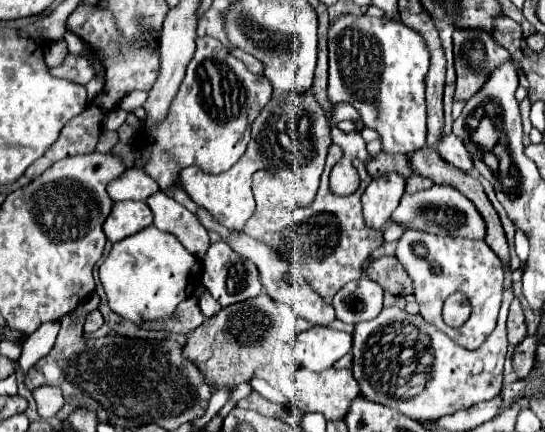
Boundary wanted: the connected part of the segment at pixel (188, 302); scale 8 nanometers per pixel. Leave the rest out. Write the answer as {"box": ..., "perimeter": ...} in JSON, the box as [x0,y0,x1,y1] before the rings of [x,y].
{"box":[158,297,202,333],"perimeter":[[[188,297],[184,299],[176,313],[170,319],[162,319],[158,325],[164,331],[174,331],[174,333],[190,333],[194,331],[198,325],[202,323],[202,313],[198,307],[198,299],[196,297]]]}

